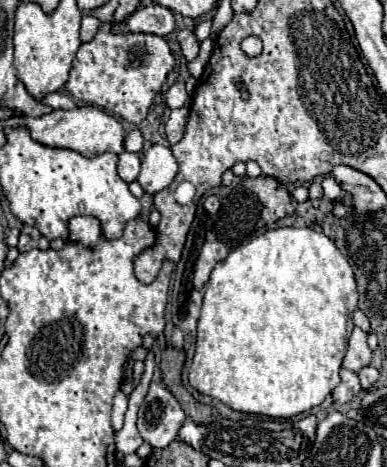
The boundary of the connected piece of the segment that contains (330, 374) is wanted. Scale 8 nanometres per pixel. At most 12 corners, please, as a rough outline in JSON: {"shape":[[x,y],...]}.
{"shape":[[313,228],[211,274],[189,384],[273,418],[339,384],[357,286]]}

